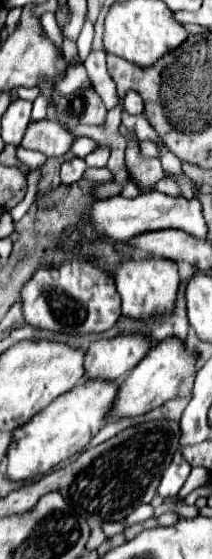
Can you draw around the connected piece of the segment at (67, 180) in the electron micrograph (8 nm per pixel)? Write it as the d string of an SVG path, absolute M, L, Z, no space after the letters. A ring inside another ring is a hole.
M74 157L74 159L66 161L66 163L62 163L60 179L62 179L62 183L64 183L64 185L70 185L70 183L80 181L80 179L82 179L82 175L84 175L84 171L86 171L86 163L84 163L84 159Z

